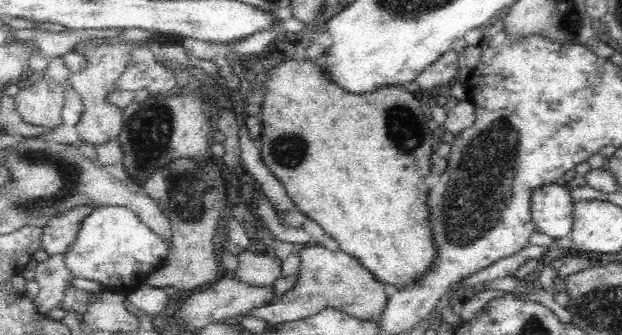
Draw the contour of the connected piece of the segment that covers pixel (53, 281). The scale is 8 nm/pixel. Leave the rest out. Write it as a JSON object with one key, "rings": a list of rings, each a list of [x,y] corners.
{"rings":[[[63,253],[50,254],[48,259],[40,262],[35,270],[34,279],[39,285],[39,294],[32,300],[42,317],[47,317],[52,309],[59,308],[66,288],[74,279],[72,270],[66,264]]]}

